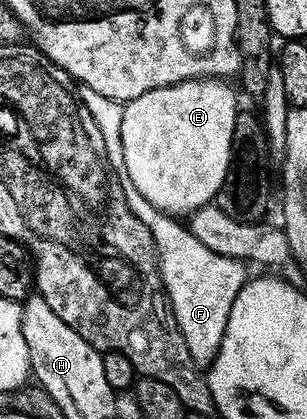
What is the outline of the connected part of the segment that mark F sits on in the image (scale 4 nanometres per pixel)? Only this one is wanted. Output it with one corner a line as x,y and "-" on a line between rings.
85,84
79,85
78,95
81,104
88,112
91,127
93,129
96,127
100,131
98,139
106,146
104,153
106,154
108,171
112,179
117,180
122,186
130,214
134,214
138,218
138,222
142,222
150,230
152,241
156,247
156,261
160,267
160,282
164,285
164,295
168,297
172,307
172,313
176,319
176,329
180,331
182,338
186,338
186,350
190,350
190,358
195,362
196,367
207,370
211,368
214,358
222,346
222,334
226,334
230,306
234,306
234,298
238,298
238,290
242,290
242,286
249,279
250,273
247,272
249,269
246,267
245,261
235,260
224,254
214,254
214,250
210,250
210,246
206,246
198,238
194,238
194,234
187,226
173,220
167,213
160,212
154,206
150,206
150,202
146,202
146,198
142,198
142,194
138,194
138,188
131,181
130,174
126,174
126,158
122,154
124,104
114,98
106,98
102,94
98,94
98,90
90,90
90,86

